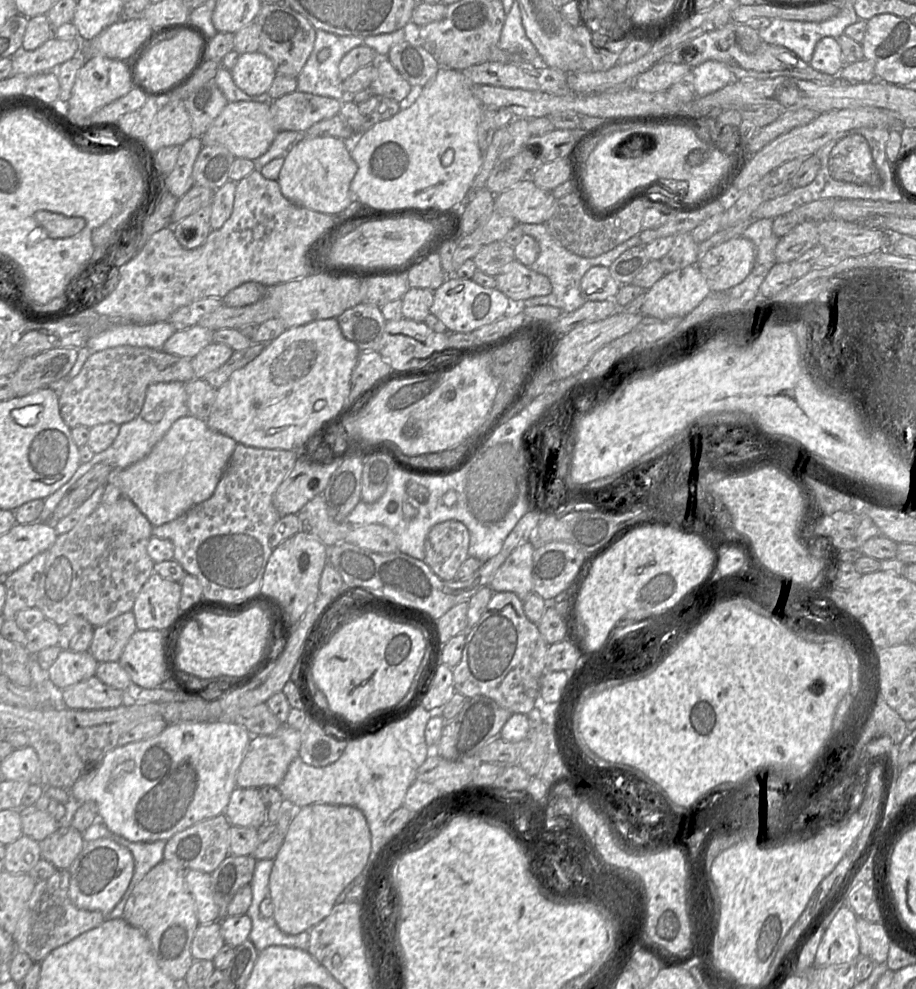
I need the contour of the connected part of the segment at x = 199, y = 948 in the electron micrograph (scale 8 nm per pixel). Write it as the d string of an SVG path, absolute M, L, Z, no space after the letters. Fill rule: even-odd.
M220 921L200 924L192 940L191 954L194 960L213 960L224 945Z

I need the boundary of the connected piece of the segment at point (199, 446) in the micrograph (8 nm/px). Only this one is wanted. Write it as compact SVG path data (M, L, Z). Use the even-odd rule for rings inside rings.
M187 415L172 424L145 458L126 469L114 471L109 482L118 486L123 496L129 498L153 526L163 525L180 517L213 495L237 444L231 437L211 430L206 421Z

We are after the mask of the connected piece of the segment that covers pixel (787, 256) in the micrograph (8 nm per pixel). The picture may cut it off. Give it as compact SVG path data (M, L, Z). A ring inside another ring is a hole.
M801 222L779 238L775 248L776 262L790 263L818 244L819 222Z

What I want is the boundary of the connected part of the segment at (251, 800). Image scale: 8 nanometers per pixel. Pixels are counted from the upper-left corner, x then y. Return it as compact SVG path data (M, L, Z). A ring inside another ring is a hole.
M236 787L224 813L233 826L260 829L266 822L266 806L259 788Z

